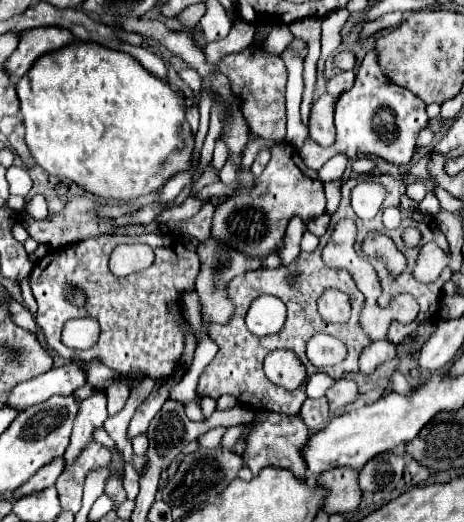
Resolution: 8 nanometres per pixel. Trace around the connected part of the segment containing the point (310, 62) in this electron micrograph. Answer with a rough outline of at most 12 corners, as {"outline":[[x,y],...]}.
{"outline":[[321,17],[289,25],[307,43],[301,121],[309,127],[311,97],[321,57]]}

